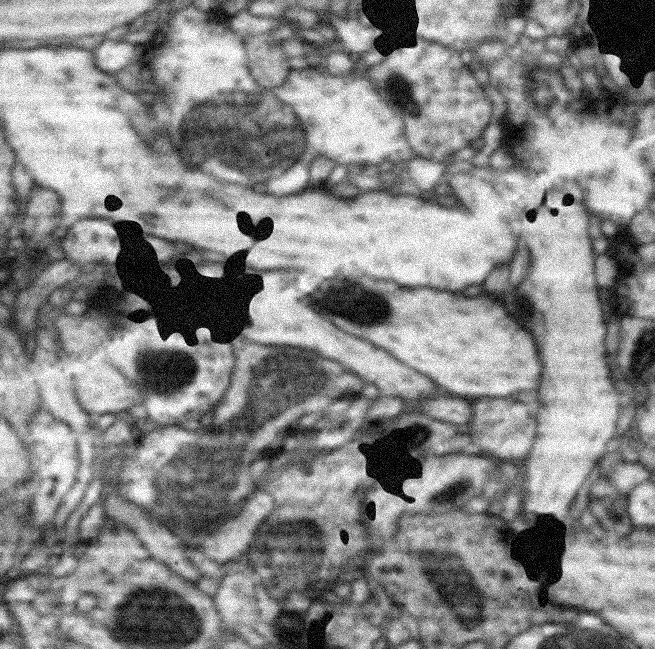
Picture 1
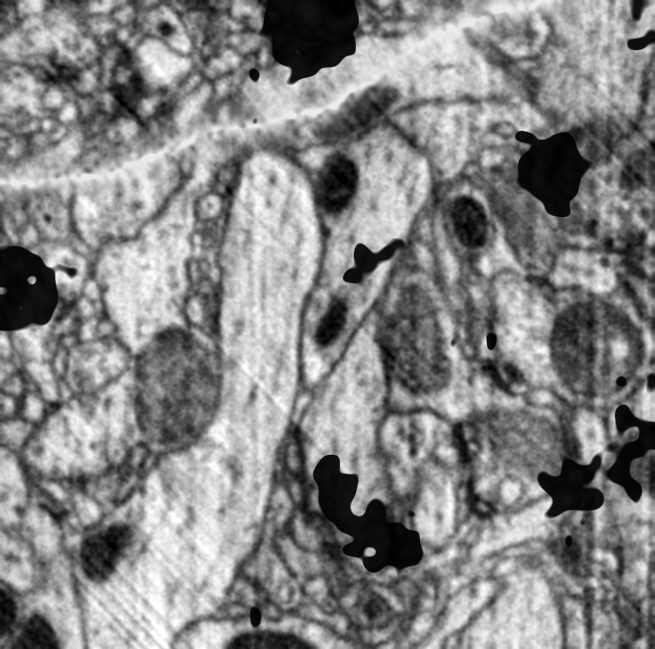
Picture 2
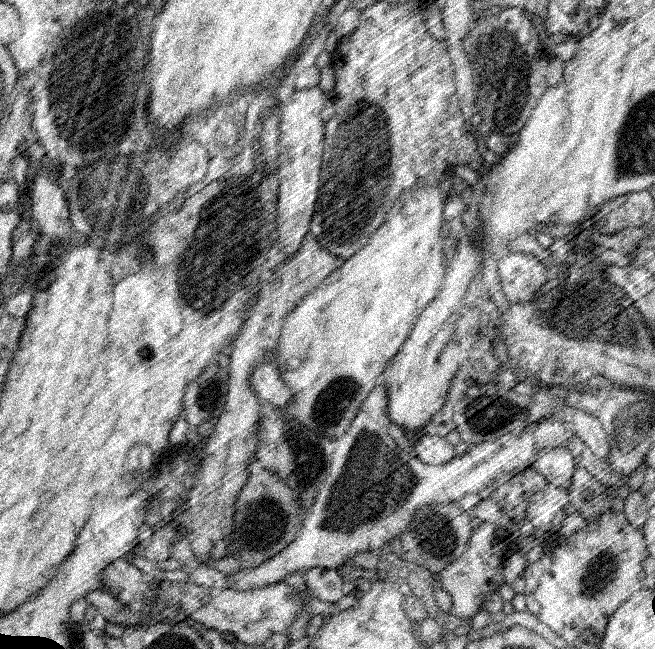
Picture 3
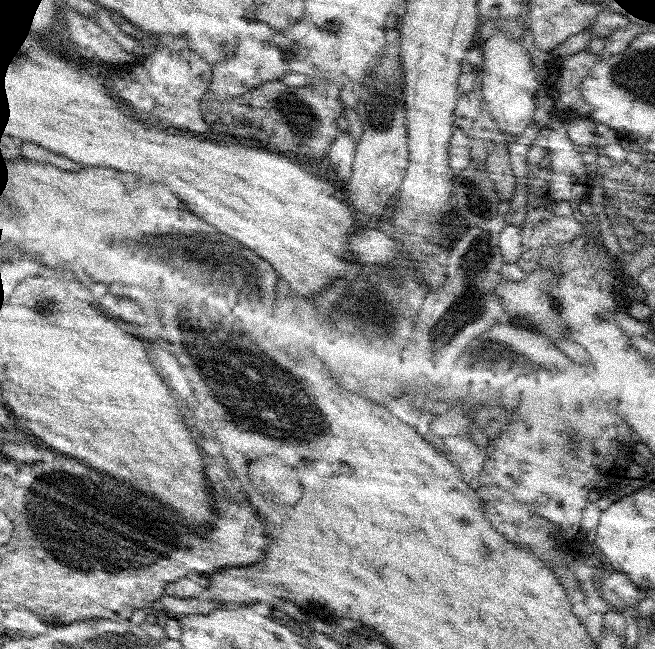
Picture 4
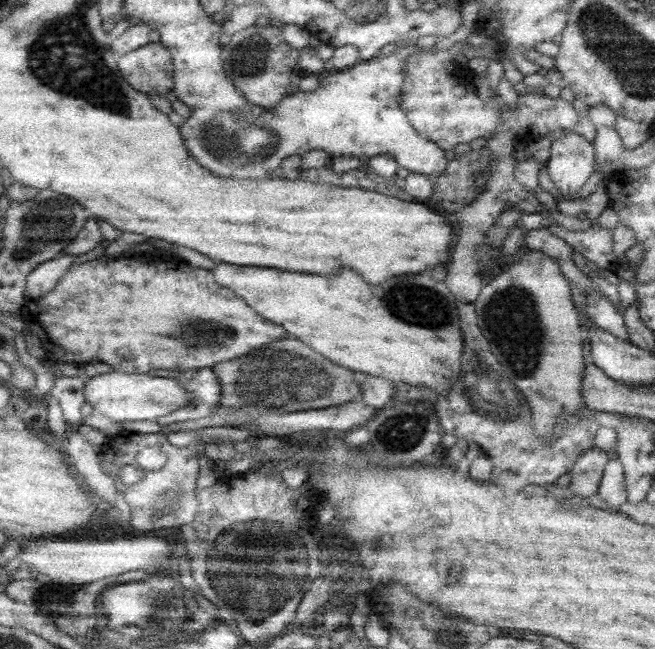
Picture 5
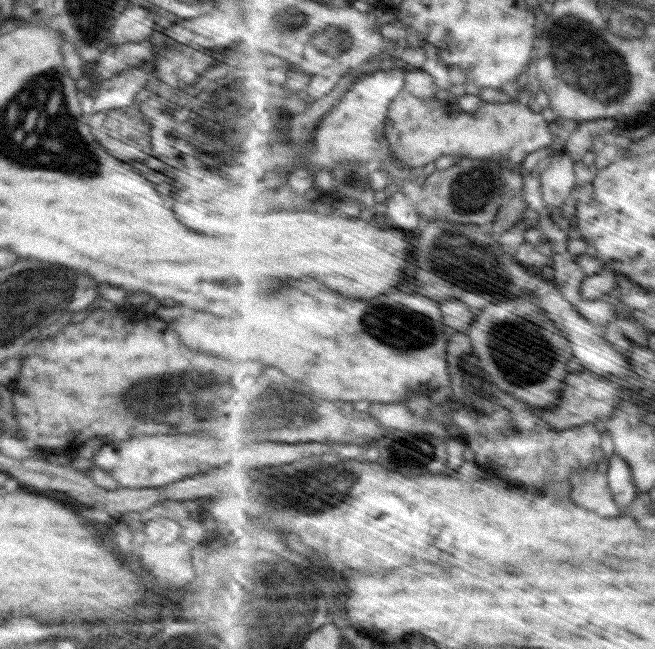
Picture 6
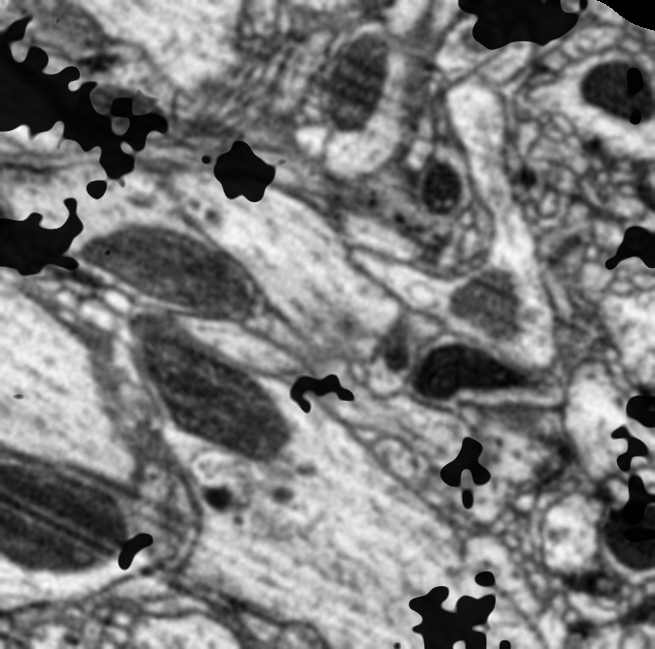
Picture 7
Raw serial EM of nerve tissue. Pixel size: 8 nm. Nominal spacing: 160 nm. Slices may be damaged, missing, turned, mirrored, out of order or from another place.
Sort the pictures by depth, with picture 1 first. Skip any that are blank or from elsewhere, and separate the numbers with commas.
1, 2, 5, 6, 3, 7, 4

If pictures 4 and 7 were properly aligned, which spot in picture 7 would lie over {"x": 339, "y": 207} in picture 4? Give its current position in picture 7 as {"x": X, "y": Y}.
{"x": 309, "y": 211}

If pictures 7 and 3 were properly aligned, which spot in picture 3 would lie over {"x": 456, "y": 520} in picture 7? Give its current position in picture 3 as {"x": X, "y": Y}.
{"x": 156, "y": 482}

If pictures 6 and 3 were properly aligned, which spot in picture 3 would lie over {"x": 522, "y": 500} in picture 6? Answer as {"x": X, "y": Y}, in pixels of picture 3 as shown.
{"x": 126, "y": 467}

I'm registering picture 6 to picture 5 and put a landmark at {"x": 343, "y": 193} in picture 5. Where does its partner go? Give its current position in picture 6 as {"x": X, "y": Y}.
{"x": 326, "y": 225}

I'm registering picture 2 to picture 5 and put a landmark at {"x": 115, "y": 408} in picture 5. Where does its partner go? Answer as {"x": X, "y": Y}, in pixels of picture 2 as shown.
{"x": 445, "y": 498}

